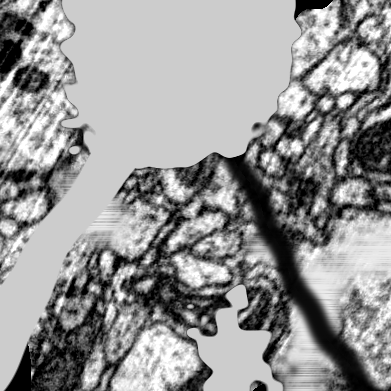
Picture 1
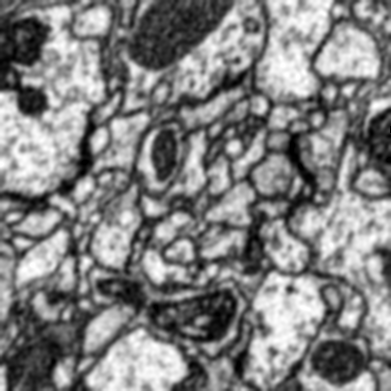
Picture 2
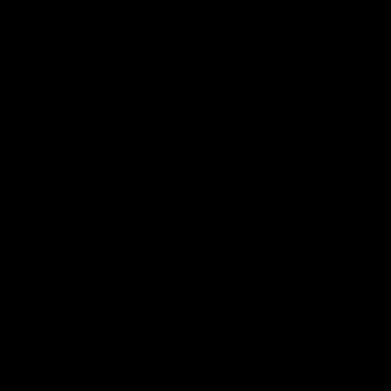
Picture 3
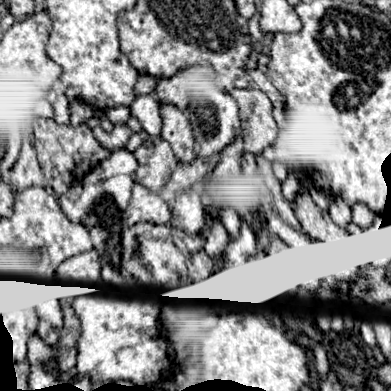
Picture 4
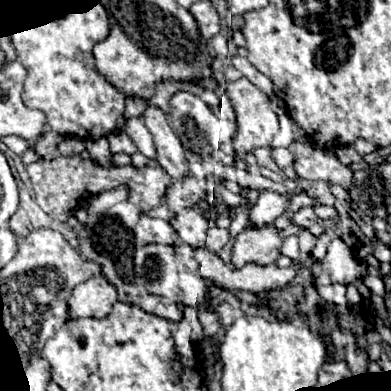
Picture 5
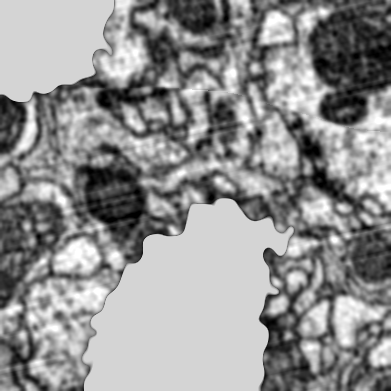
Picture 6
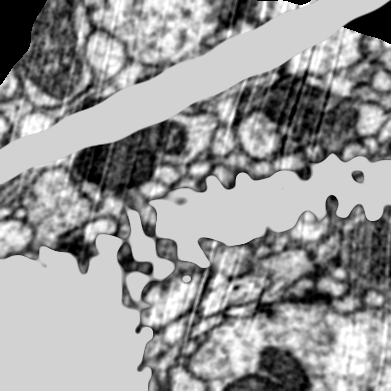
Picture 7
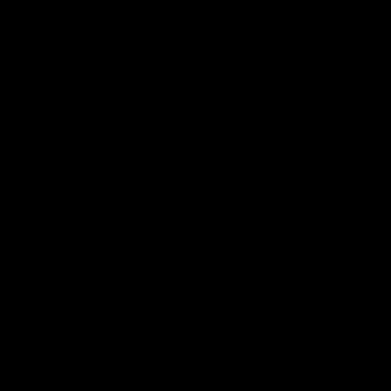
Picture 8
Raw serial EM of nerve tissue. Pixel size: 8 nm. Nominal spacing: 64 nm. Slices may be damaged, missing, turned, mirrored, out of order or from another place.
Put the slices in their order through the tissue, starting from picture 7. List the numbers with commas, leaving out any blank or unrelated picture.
7, 6, 5, 4, 2, 1

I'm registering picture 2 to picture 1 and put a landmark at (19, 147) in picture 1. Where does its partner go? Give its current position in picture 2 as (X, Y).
(20, 175)

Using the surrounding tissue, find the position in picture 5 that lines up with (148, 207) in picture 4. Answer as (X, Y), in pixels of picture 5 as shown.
(159, 230)

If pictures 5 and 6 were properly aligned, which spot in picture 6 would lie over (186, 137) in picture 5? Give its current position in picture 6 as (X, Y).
(219, 124)

